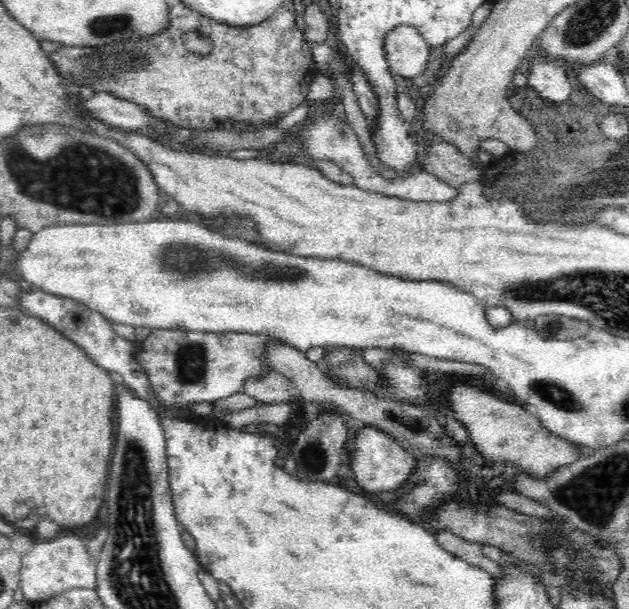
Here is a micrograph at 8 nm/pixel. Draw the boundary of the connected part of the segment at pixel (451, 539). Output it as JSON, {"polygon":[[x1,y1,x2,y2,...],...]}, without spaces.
{"polygon":[[450,530,434,532,434,535,444,549,467,561,470,565,485,569,494,579,503,574,503,567,498,562,484,556,480,550,481,544,478,542,465,540]]}

